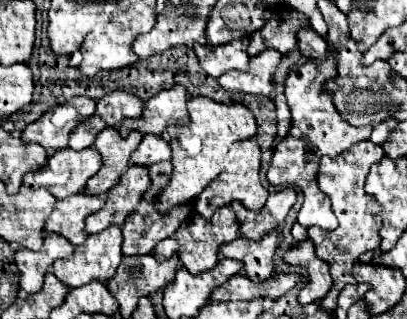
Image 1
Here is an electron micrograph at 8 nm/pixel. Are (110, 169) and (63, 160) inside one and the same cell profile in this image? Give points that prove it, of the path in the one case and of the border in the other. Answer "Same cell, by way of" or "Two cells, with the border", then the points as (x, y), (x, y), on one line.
Two cells, with the border (84, 191), (87, 182), (101, 169), (101, 155), (93, 147)

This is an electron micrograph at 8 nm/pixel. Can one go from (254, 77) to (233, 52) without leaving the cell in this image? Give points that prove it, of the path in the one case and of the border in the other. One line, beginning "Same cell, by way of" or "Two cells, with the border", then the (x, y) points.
Two cells, with the border (218, 79), (222, 75), (225, 75), (227, 72), (230, 71), (246, 71), (246, 69), (248, 69), (250, 57)

